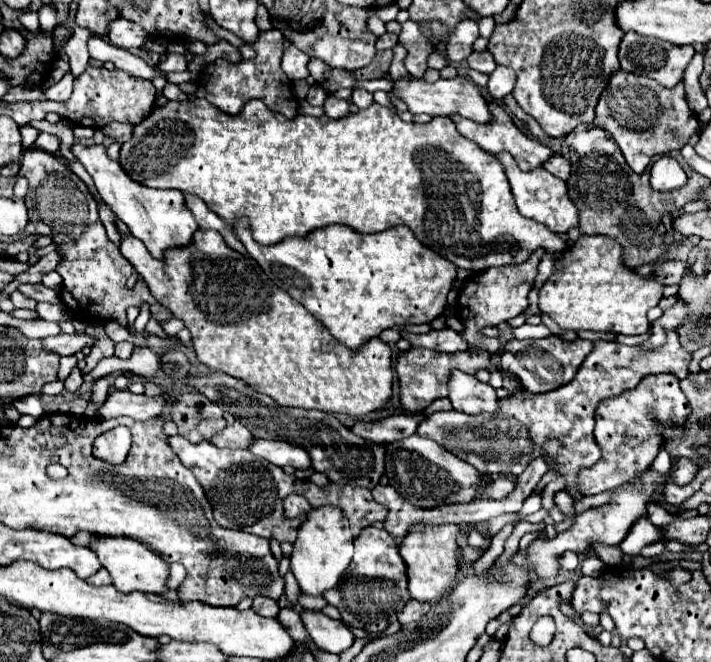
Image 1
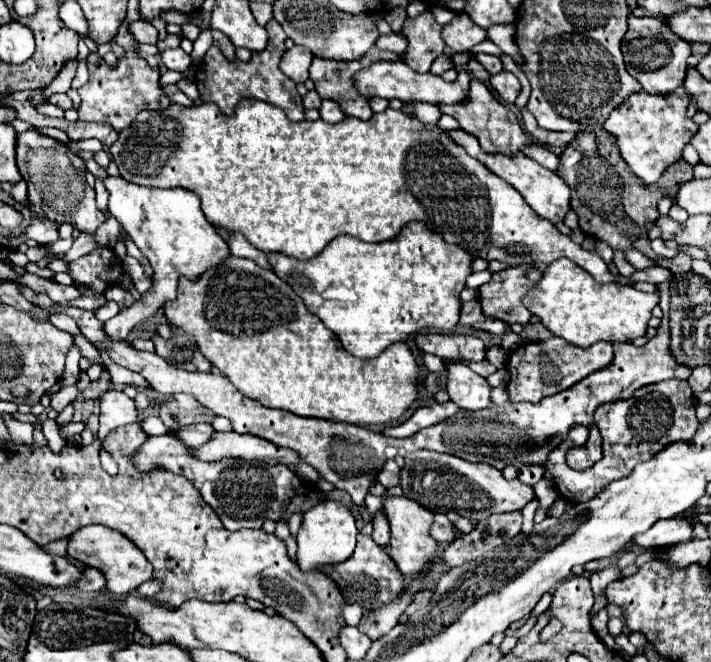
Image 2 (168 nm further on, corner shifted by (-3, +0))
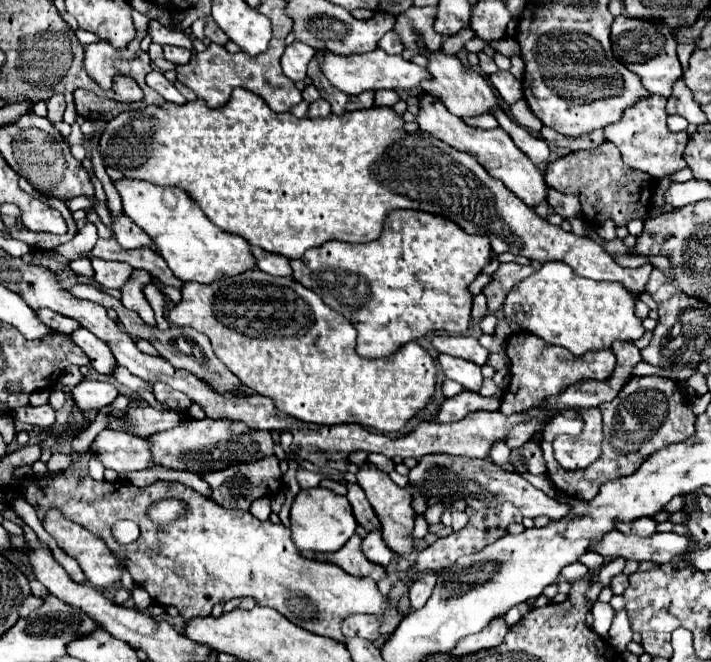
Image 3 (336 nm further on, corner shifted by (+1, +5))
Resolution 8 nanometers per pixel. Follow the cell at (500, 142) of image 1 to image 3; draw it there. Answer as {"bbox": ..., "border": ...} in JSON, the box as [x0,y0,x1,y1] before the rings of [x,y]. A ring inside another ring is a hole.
{"bbox":[421,50,499,118],"border":[[[423,50],[423,54],[429,58],[427,70],[433,74],[433,80],[425,80],[421,84],[421,88],[423,88],[423,92],[429,92],[435,98],[439,98],[451,114],[455,114],[459,118],[465,118],[465,116],[475,118],[475,116],[493,114],[495,110],[499,110],[497,96],[493,94],[487,80],[481,74],[477,74],[475,70],[465,68],[457,56],[445,56],[445,54],[441,54],[441,50],[437,50],[437,52],[433,52],[433,68],[431,68],[431,52]]]}

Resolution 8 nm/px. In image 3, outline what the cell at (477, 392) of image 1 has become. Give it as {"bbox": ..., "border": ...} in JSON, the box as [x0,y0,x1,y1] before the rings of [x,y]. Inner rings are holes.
{"bbox":[439,354,483,392],"border":[[[439,354],[439,364],[445,378],[459,382],[469,392],[479,392],[481,382],[483,382],[481,366],[463,358],[453,358],[449,354]]]}

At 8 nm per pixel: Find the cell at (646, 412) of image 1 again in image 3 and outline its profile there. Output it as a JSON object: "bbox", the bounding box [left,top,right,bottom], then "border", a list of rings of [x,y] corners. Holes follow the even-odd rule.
{"bbox":[541,376,695,500],"border":[[[635,376],[623,386],[623,392],[617,394],[613,402],[601,404],[599,410],[603,414],[603,430],[605,430],[603,454],[597,462],[593,462],[585,470],[565,472],[563,468],[551,468],[551,442],[547,446],[545,442],[541,442],[543,458],[547,462],[547,472],[553,486],[571,498],[583,498],[583,500],[593,498],[593,494],[597,494],[597,488],[603,482],[631,474],[633,470],[637,470],[637,466],[641,466],[641,462],[649,454],[661,450],[665,444],[683,442],[685,438],[693,434],[695,414],[691,412],[689,400],[681,392],[679,384],[671,378],[661,378],[661,376],[637,378]]]}

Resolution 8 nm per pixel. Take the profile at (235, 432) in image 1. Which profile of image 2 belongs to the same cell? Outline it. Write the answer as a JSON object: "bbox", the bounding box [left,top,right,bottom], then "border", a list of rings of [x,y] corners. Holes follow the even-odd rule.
{"bbox":[169,423,215,447],"border":[[[197,423],[197,427],[181,427],[181,431],[169,431],[169,433],[177,435],[177,439],[181,439],[189,447],[201,447],[211,439],[215,429],[209,423]]]}

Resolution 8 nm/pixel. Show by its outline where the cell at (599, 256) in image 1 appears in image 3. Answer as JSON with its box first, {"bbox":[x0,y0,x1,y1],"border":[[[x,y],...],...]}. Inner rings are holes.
{"bbox":[503,262,645,356],"border":[[[547,262],[535,274],[513,286],[503,312],[523,330],[581,356],[589,350],[609,348],[613,340],[635,342],[641,338],[645,328],[635,316],[635,302],[637,296],[619,282],[595,282],[577,276],[563,262]]]}

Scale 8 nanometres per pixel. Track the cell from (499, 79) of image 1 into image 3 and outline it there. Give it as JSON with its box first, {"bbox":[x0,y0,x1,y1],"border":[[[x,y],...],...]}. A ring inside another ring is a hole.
{"bbox":[489,70,523,104],"border":[[[499,70],[493,76],[489,76],[491,84],[497,88],[497,92],[501,94],[501,98],[507,104],[513,104],[517,100],[523,98],[523,88],[521,88],[521,80],[515,78],[511,72],[507,70]]]}

